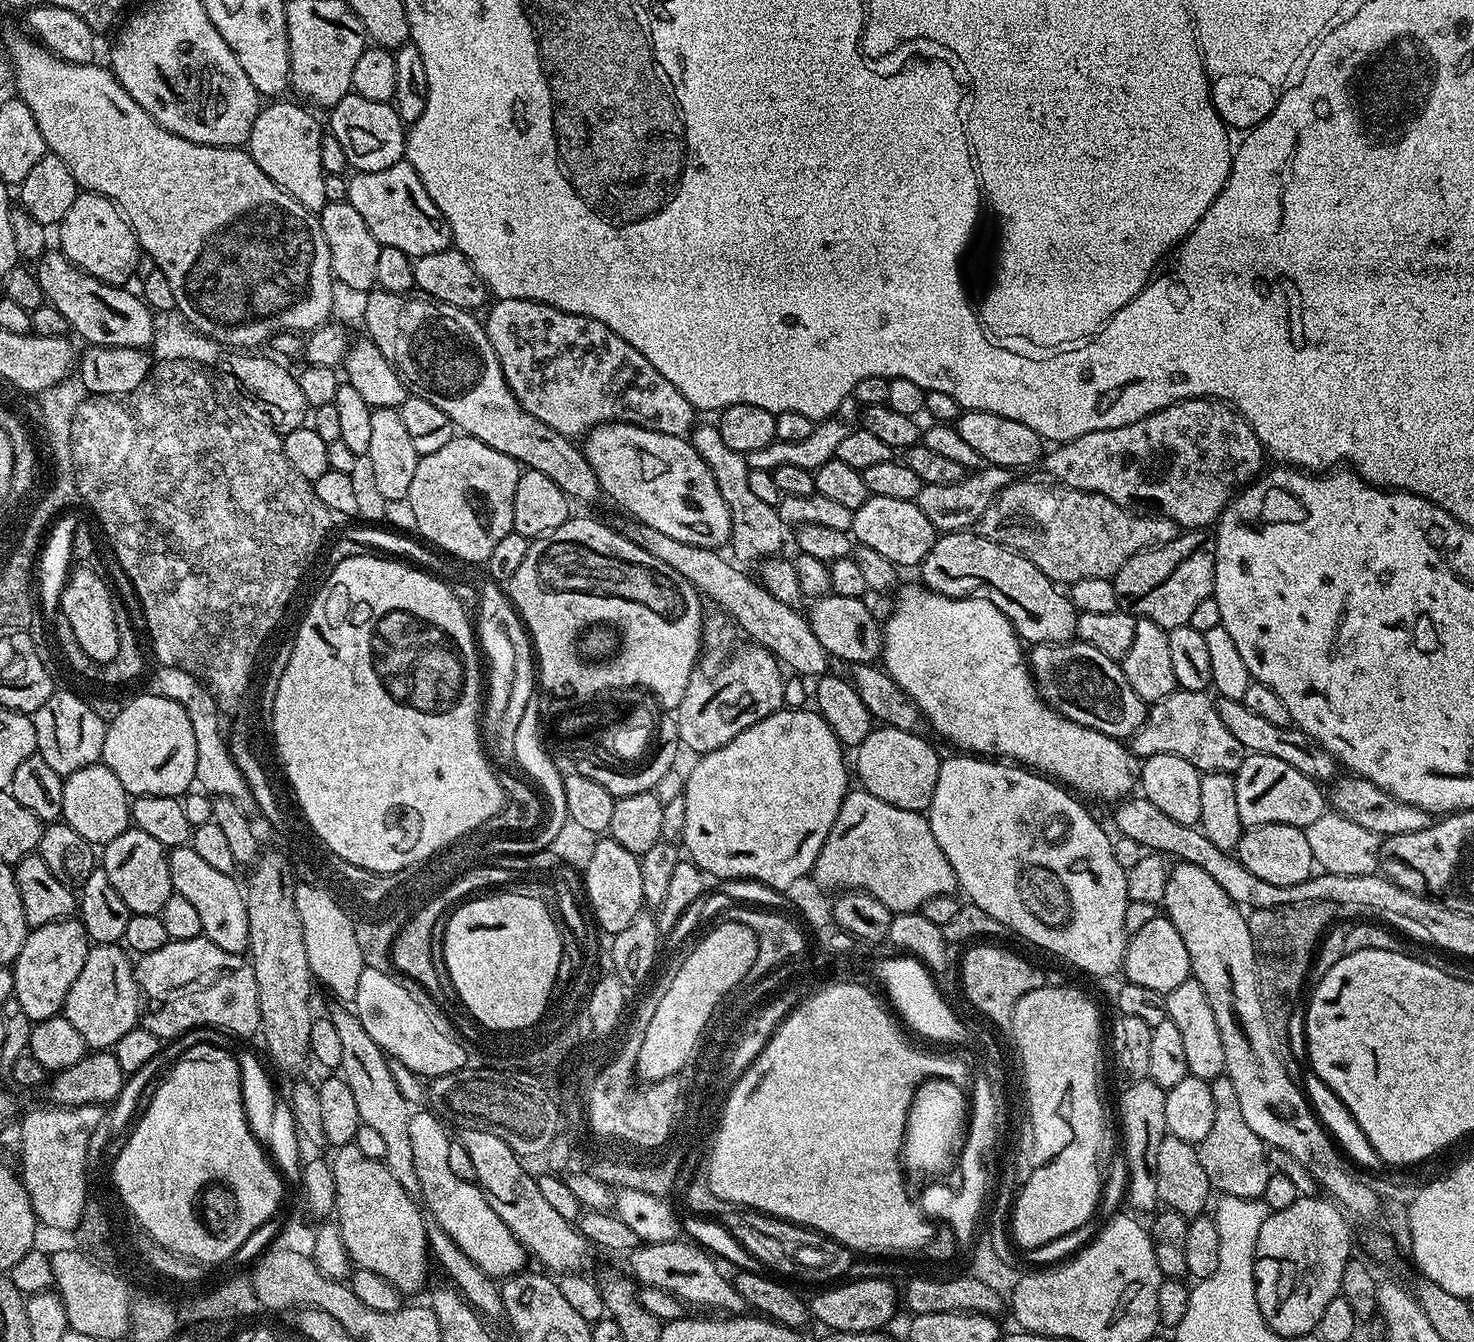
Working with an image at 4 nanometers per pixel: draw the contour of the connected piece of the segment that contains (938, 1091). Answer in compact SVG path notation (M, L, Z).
M929 1078L923 1080L916 1088L914 1098L910 1102L910 1110L904 1127L904 1143L902 1145L902 1168L909 1177L912 1176L944 1176L961 1163L961 1152L968 1135L970 1100L959 1083L947 1078Z

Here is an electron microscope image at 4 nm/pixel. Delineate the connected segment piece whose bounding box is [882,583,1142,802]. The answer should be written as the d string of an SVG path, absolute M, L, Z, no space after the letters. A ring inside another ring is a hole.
M919 583L916 584L908 584L904 589L901 587L895 593L895 596L897 595L896 609L893 610L892 617L888 621L886 619L883 621L882 667L885 672L890 674L890 678L894 678L894 682L898 682L898 686L902 686L902 690L906 690L906 694L918 706L918 710L923 714L930 728L932 726L933 730L942 739L949 740L956 747L953 749L959 750L961 753L979 754L984 758L1007 758L1017 765L1029 770L1035 770L1037 773L1067 786L1073 793L1079 794L1081 797L1093 796L1096 800L1119 802L1125 799L1137 787L1142 760L1141 757L1134 755L1127 743L1121 742L1115 736L1107 736L1101 732L1085 730L1078 722L1070 722L1041 699L1035 683L1028 673L1025 645L1020 637L1016 635L1015 630L1012 629L1012 623L1002 614L1002 610L998 610L998 606L994 606L989 600L983 600L982 598L950 598L949 596L932 592L929 588L923 587Z

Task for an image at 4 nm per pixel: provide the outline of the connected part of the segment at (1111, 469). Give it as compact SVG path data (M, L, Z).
M1211 398L1177 400L1138 422L1110 430L1094 430L1057 443L1053 448L1056 449L1043 457L1042 465L1055 483L1102 494L1129 510L1165 516L1181 530L1204 530L1215 525L1233 496L1261 475L1266 461L1264 448L1243 416L1232 405Z

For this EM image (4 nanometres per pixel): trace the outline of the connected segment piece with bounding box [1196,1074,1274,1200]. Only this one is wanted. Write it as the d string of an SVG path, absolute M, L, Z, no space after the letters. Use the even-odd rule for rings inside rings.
M1228 1075L1217 1076L1211 1085L1214 1094L1214 1123L1210 1126L1210 1134L1202 1138L1196 1149L1202 1170L1206 1170L1206 1178L1217 1193L1259 1200L1274 1171L1268 1164L1269 1149L1258 1138L1258 1134L1246 1126L1246 1118L1242 1118L1242 1106L1238 1106L1234 1082L1230 1082Z

